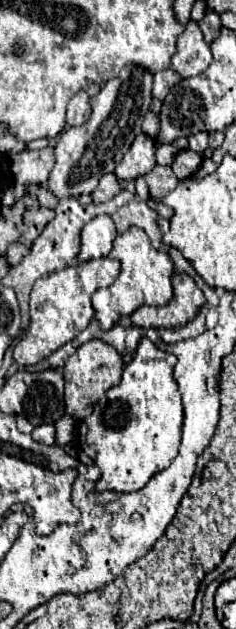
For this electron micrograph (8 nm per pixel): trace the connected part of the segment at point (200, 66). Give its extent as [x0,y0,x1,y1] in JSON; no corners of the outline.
[172,21,212,77]

